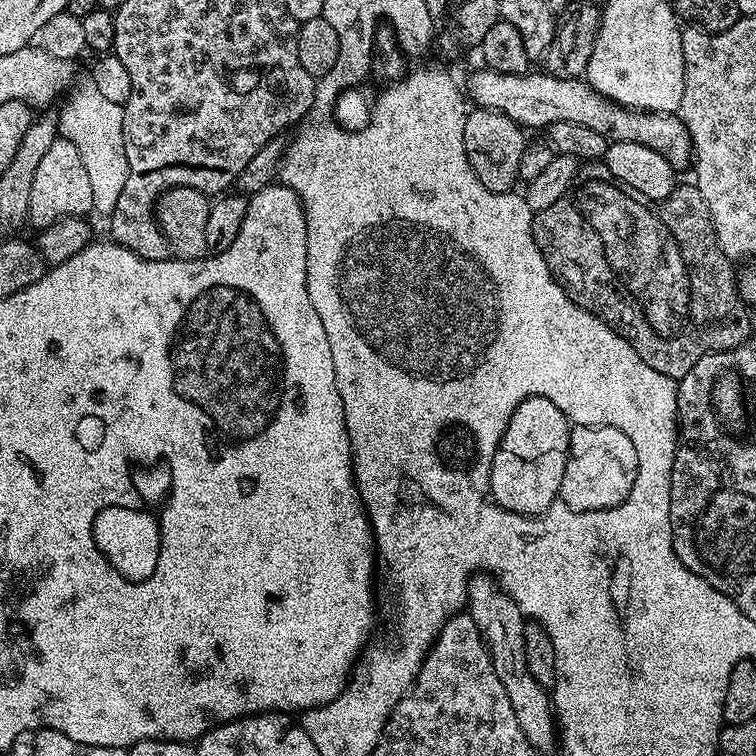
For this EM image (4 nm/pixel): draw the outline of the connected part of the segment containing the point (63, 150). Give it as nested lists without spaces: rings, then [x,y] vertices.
[[[63,138],[56,139],[50,150],[46,150],[38,170],[34,170],[28,207],[30,224],[33,224],[33,229],[39,230],[67,216],[87,217],[93,211],[93,202],[94,190],[90,190],[90,174],[86,174],[86,165],[82,162],[82,154],[78,154],[78,146]]]

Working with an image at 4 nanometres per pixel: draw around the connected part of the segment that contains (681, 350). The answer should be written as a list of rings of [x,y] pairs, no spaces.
[[[588,162],[577,171],[576,181],[566,190],[566,194],[562,194],[562,198],[558,198],[558,202],[554,202],[554,206],[546,206],[546,210],[533,215],[532,233],[542,258],[546,258],[546,266],[552,272],[552,277],[560,283],[561,289],[572,297],[577,306],[585,308],[587,312],[593,312],[603,324],[609,324],[618,335],[626,338],[626,342],[634,346],[641,358],[654,362],[658,374],[666,374],[679,382],[688,373],[690,366],[698,362],[698,358],[711,352],[730,352],[733,348],[740,348],[749,343],[748,335],[752,332],[749,305],[740,294],[737,273],[732,273],[733,261],[729,260],[726,254],[722,254],[718,246],[706,198],[702,198],[702,194],[691,183],[681,183],[665,200],[648,200],[637,192],[629,192],[624,185],[617,184],[610,170],[602,162]]]

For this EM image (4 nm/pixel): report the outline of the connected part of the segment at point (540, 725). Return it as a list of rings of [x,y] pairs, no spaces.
[[[477,574],[468,582],[466,612],[472,617],[484,643],[488,645],[494,674],[498,674],[498,682],[506,686],[506,695],[510,698],[510,706],[514,706],[514,714],[518,718],[518,726],[522,726],[522,734],[526,734],[526,738],[535,748],[547,750],[557,747],[558,725],[549,689],[534,682],[534,674],[530,674],[530,666],[526,666],[526,617],[520,605],[507,596],[495,579]]]

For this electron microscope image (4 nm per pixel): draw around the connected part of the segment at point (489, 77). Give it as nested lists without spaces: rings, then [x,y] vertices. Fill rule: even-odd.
[[[479,70],[466,84],[466,96],[477,108],[489,108],[506,114],[525,130],[547,129],[554,122],[582,122],[590,130],[598,130],[609,142],[638,142],[650,146],[677,170],[687,169],[692,159],[692,139],[679,115],[671,112],[637,112],[624,108],[595,92],[584,78],[558,78],[547,70],[529,70],[522,74],[498,74]]]

